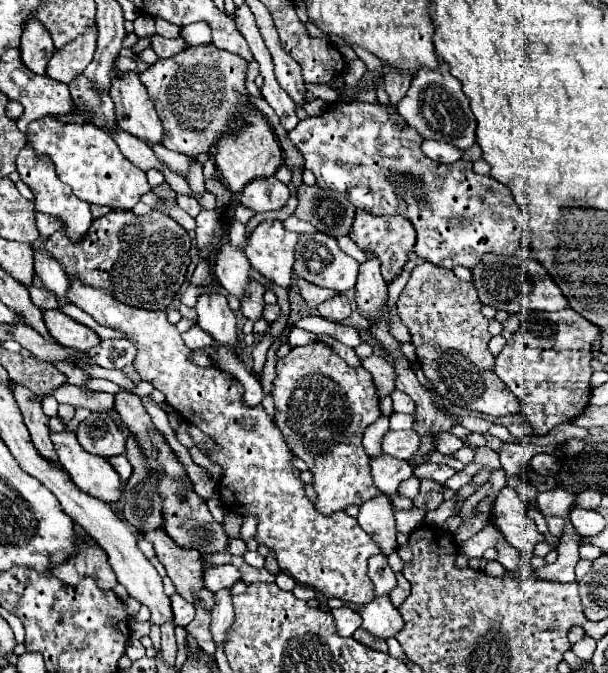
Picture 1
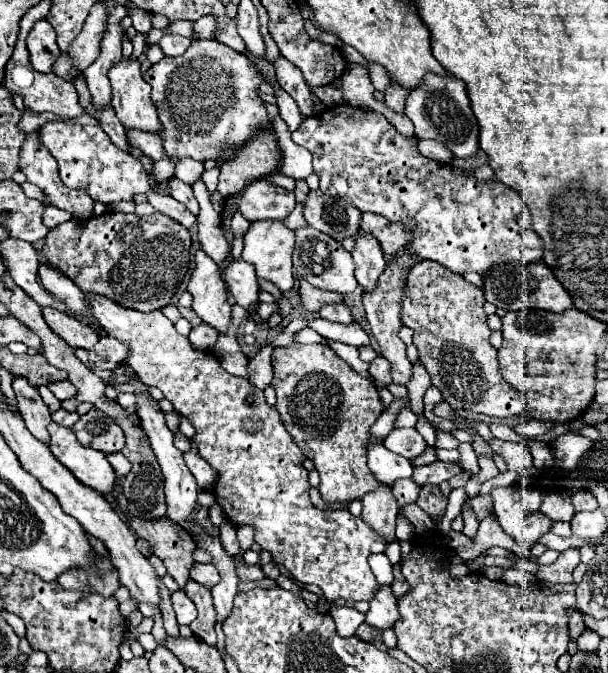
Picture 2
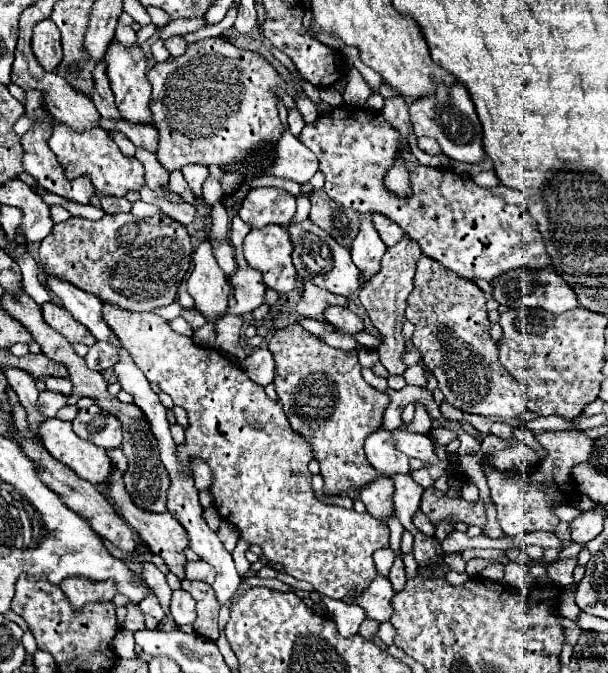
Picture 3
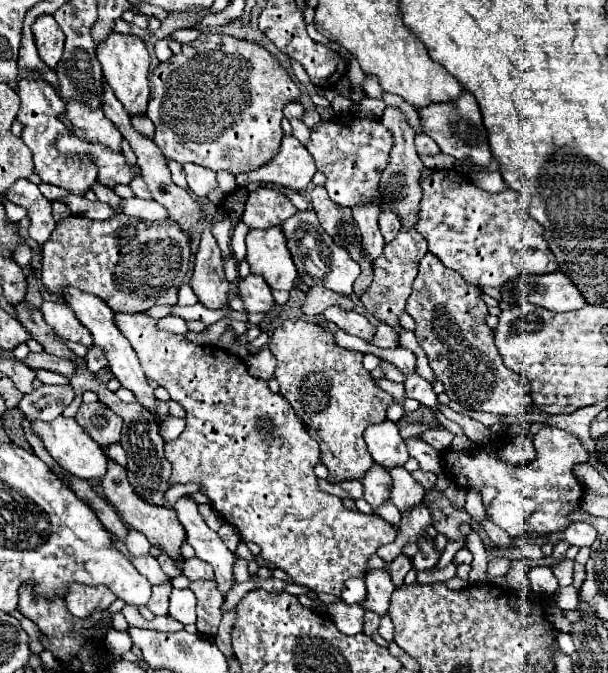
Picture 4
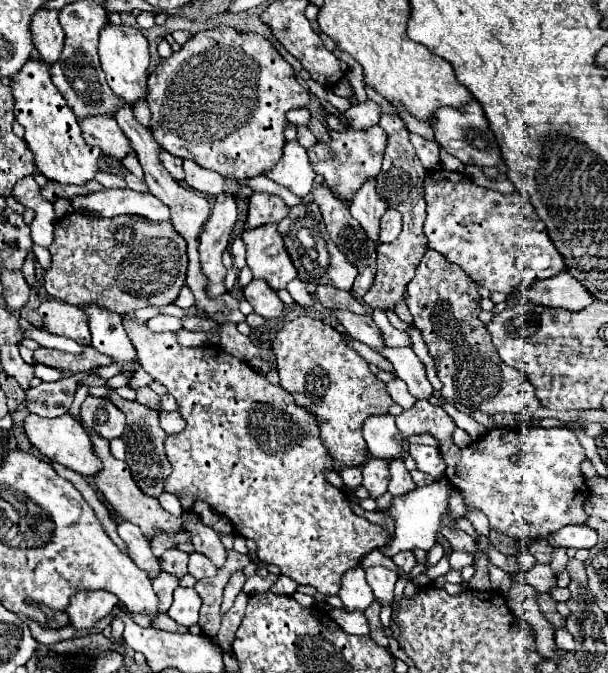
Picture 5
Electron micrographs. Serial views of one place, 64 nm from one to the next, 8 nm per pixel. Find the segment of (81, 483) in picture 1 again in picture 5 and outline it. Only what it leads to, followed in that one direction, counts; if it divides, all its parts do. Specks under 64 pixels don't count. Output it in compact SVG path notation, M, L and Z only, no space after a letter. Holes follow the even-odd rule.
M28 414L24 420L24 430L30 444L48 456L52 462L58 462L82 476L92 476L100 470L100 460L92 452L92 442L84 430L84 426L70 414L62 414L56 418L42 418L38 414Z

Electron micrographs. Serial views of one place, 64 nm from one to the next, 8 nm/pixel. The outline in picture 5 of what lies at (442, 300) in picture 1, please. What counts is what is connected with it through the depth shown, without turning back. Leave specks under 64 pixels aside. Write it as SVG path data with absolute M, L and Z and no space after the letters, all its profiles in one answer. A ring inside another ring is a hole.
M426 248L416 276L408 284L406 302L414 316L414 324L420 328L428 352L434 358L438 378L444 384L442 396L446 400L460 402L468 410L476 408L488 414L520 414L536 412L540 408L534 388L526 376L504 364L492 346L484 324L478 320L482 308L476 282L458 264L448 264L440 252Z

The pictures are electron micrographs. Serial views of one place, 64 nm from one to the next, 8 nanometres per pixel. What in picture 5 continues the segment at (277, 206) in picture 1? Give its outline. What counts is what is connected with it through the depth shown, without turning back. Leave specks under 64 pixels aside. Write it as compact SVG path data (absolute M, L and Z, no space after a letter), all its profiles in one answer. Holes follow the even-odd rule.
M254 192L248 200L250 200L250 208L248 208L248 224L246 224L246 228L276 224L284 216L288 216L288 206L278 196Z

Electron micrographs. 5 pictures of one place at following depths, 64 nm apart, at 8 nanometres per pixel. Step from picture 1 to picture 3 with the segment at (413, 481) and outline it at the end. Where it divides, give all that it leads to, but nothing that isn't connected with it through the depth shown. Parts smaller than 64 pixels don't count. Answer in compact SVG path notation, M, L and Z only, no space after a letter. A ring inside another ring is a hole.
M398 474L394 480L394 512L400 524L412 534L416 526L412 524L412 516L420 508L420 498L424 488L412 480L410 474Z

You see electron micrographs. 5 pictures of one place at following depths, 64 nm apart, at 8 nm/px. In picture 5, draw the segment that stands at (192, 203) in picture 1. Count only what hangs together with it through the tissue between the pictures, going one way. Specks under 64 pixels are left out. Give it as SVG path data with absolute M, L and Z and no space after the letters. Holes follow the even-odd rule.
M164 148L158 150L158 158L162 162L162 166L176 178L176 180L182 180L184 178L184 170L182 170L182 160L172 156L170 152L164 152Z

